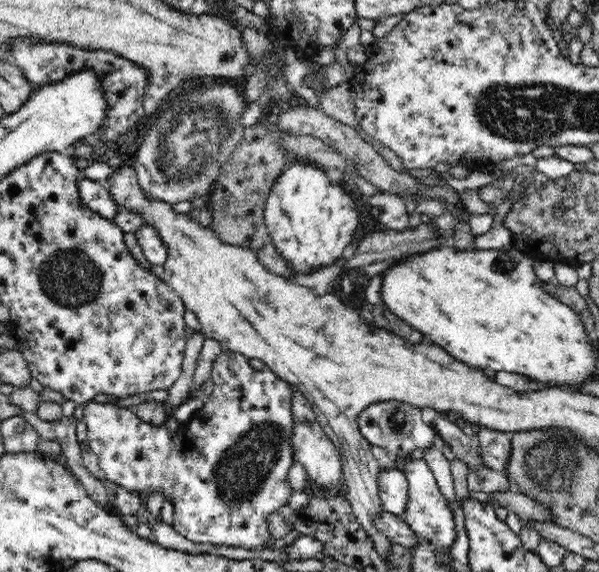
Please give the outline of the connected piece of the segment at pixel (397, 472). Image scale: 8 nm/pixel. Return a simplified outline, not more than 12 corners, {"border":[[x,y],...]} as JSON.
{"border":[[400,465],[380,470],[384,511],[403,515],[408,481]]}

